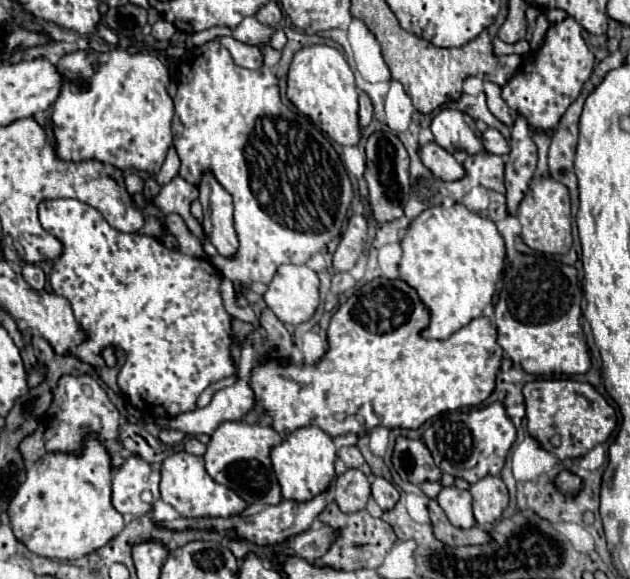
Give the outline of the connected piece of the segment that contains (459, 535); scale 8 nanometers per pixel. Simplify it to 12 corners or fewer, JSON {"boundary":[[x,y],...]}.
{"boundary":[[435,499],[429,501],[433,533],[449,547],[485,543],[485,531],[451,525]]}

